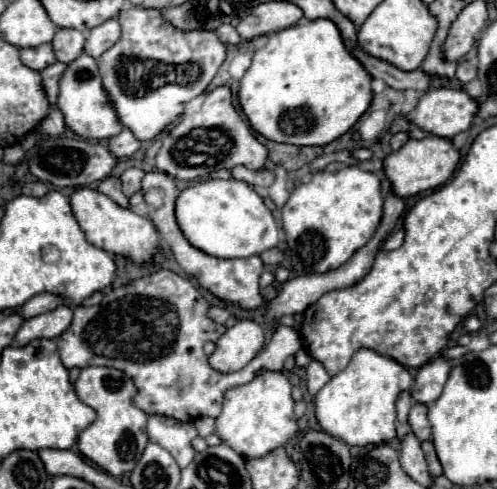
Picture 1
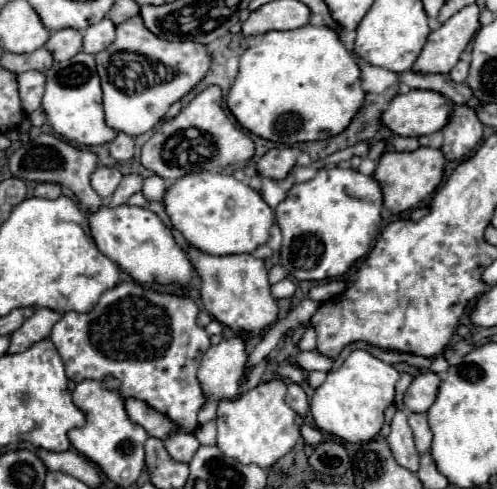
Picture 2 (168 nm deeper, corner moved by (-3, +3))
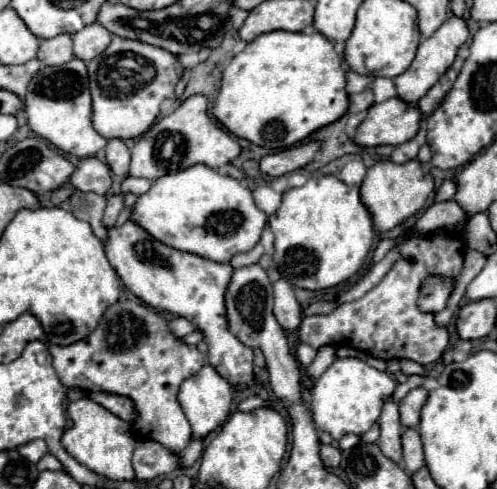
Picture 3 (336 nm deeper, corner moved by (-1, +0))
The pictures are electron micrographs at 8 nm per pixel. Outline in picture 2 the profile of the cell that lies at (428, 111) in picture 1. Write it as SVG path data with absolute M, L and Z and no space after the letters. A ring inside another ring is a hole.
M409 90L393 98L381 120L399 136L423 136L439 132L453 112L453 102L433 90Z

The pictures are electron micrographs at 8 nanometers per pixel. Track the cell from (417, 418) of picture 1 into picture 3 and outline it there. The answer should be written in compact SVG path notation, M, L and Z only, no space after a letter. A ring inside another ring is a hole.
M405 429L401 435L403 445L403 469L415 473L423 467L423 445L417 429Z

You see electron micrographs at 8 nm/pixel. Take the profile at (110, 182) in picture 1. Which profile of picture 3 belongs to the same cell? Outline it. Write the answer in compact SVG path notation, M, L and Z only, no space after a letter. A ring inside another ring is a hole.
M89 157L75 165L75 171L69 177L69 183L79 191L93 191L93 193L105 195L111 187L111 169L107 167L107 163L101 163L99 159Z

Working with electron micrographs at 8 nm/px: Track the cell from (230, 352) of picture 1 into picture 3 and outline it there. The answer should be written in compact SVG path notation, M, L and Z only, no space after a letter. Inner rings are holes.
M205 365L199 371L199 375L193 375L191 379L183 381L183 385L179 389L179 395L177 395L177 401L179 401L185 417L191 423L193 439L205 439L219 425L223 425L225 419L229 417L229 413L231 413L231 401L233 401L233 389L211 365Z

